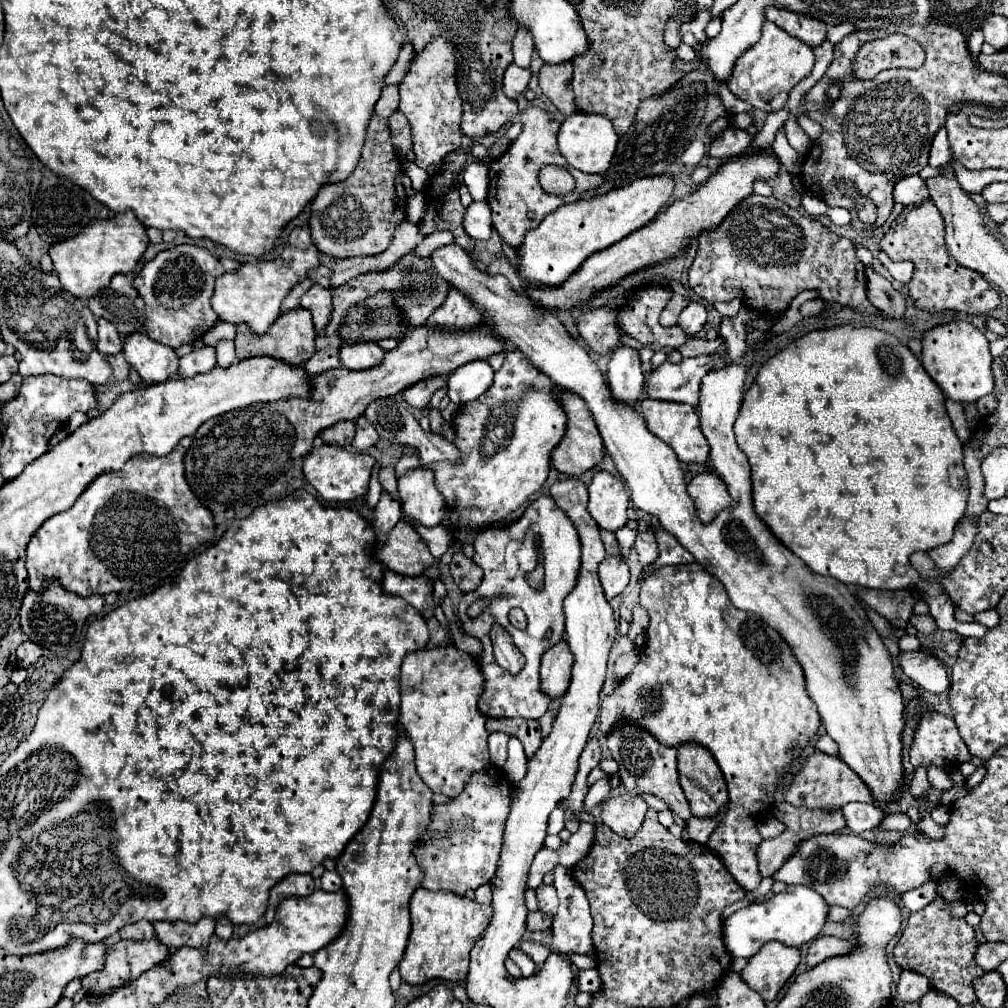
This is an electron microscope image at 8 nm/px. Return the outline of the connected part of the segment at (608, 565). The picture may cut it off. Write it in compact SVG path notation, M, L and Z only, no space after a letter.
M618 555L616 557L606 557L598 567L598 575L600 575L600 583L604 587L604 593L606 593L608 601L612 601L616 595L620 595L630 581L628 565Z

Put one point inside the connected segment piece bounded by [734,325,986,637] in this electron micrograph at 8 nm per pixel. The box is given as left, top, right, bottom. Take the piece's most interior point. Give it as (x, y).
(855, 465)

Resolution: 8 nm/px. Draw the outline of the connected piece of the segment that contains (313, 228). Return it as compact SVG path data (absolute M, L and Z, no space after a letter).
M374 115L356 171L346 181L324 185L312 201L308 225L316 249L334 259L384 253L394 237L394 229L406 219L408 199L402 175L404 167L392 145L388 117Z

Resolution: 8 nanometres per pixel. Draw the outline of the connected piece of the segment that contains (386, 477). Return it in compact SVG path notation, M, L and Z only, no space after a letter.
M392 467L380 469L380 483L382 483L382 489L384 489L384 491L388 491L388 493L392 495L392 499L400 501L398 491L396 491L396 474Z

